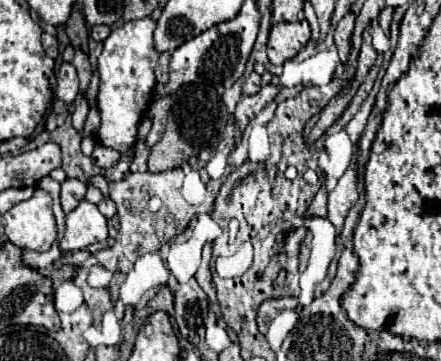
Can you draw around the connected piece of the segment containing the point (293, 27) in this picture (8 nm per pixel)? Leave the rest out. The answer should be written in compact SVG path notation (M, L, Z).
M305 19L295 23L277 23L269 31L267 41L267 55L273 65L283 65L285 61L293 59L309 41L311 29Z

